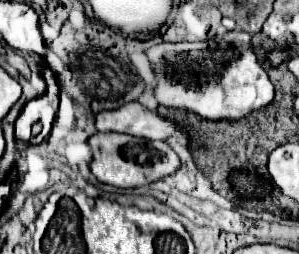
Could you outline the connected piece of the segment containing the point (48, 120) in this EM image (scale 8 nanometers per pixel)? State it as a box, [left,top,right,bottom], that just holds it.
[16,68,58,144]

